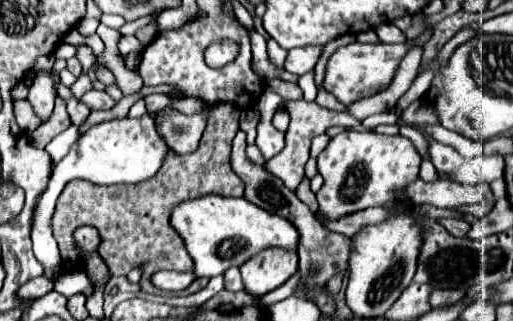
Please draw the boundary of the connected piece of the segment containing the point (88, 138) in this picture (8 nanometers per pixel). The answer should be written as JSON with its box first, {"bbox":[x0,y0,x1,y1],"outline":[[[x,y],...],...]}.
{"bbox":[31,114,167,280],"outline":[[[143,114],[141,118],[121,118],[121,120],[115,118],[115,120],[91,126],[87,132],[81,132],[79,140],[71,146],[67,156],[55,166],[53,176],[51,176],[49,186],[47,186],[47,192],[39,200],[35,224],[31,230],[33,252],[35,252],[35,258],[43,264],[47,278],[55,280],[55,276],[59,274],[59,248],[57,248],[57,242],[51,234],[49,222],[51,222],[51,216],[55,210],[51,204],[55,204],[63,186],[73,178],[83,178],[83,180],[89,180],[89,182],[101,184],[101,186],[103,184],[105,186],[109,186],[109,184],[135,184],[141,180],[149,180],[161,168],[165,154],[167,154],[167,144],[157,134],[151,114]]]}

